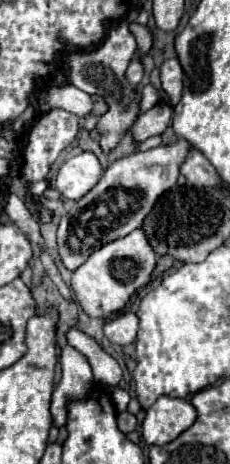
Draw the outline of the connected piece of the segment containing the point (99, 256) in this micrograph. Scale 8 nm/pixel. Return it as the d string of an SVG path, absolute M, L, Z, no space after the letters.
M134 230L126 238L108 242L100 250L96 250L74 274L72 274L72 294L74 300L82 306L82 310L90 318L108 318L114 312L120 312L130 296L150 282L150 274L156 266L156 254L152 246L146 242L142 230Z

